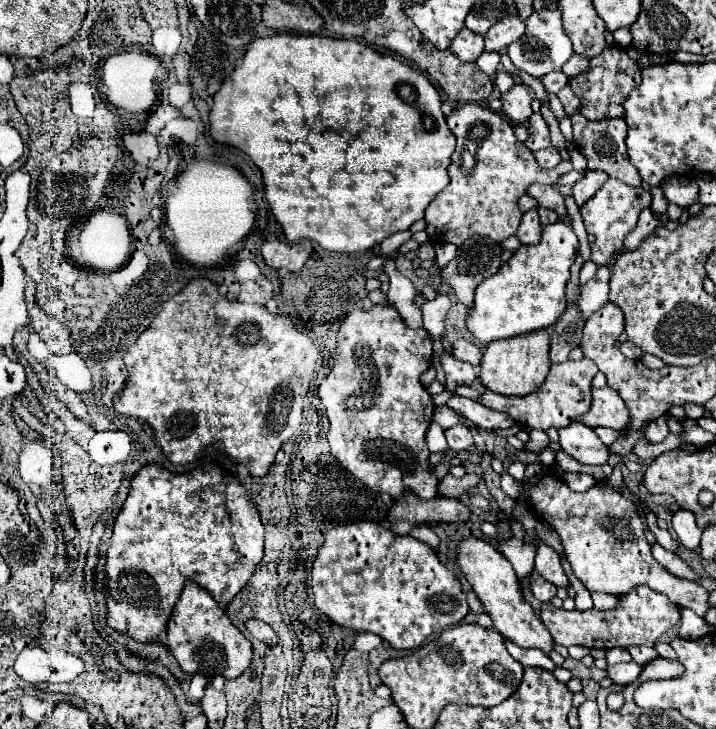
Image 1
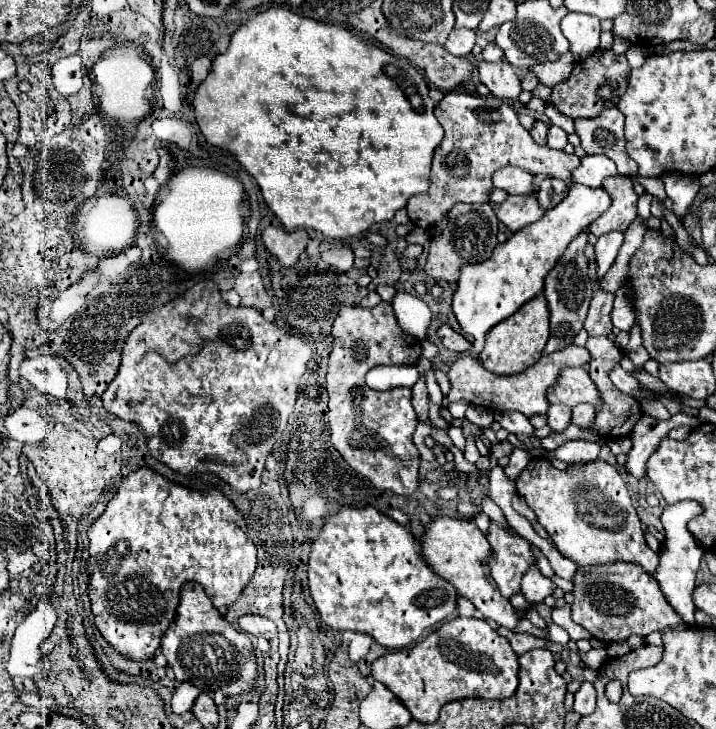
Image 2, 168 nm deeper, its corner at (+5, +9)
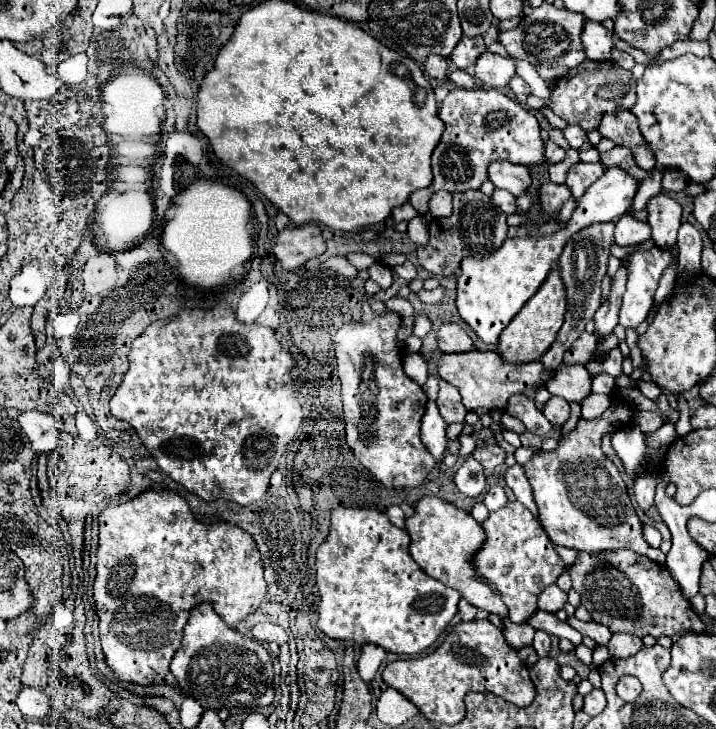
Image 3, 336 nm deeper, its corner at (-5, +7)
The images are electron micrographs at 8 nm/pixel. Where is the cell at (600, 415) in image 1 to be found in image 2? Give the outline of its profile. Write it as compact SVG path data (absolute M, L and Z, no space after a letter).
M566 368L562 370L556 386L548 390L548 402L566 404L570 408L586 402L600 410L600 392L584 368Z

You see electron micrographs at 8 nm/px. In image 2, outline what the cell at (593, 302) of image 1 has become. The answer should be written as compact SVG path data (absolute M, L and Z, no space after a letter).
M608 232L608 234L600 236L598 242L594 244L594 252L596 252L594 260L596 260L596 266L598 266L596 282L600 278L604 278L606 270L612 268L612 262L616 260L616 254L618 254L618 250L622 246L622 240L624 240L622 232Z

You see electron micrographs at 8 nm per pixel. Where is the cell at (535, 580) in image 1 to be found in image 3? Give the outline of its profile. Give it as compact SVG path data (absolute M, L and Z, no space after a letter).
M556 584L548 586L538 600L538 608L550 614L556 614L558 610L564 610L564 604L568 602L568 594L564 590L560 590Z

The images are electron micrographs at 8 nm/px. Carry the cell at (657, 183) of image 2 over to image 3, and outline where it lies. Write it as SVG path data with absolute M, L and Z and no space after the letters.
M614 146L610 152L602 154L602 164L604 164L606 168L610 168L610 166L622 166L624 170L628 170L628 172L630 172L632 176L636 176L638 180L644 180L644 178L648 176L648 172L646 172L646 170L642 170L642 168L638 168L638 166L636 166L634 156L632 156L630 148Z

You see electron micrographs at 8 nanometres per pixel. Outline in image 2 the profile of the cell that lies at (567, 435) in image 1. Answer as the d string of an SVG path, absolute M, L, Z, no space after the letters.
M554 404L550 406L548 414L548 426L552 432L562 432L570 426L570 418L572 418L572 410L568 406L560 406L560 404Z

